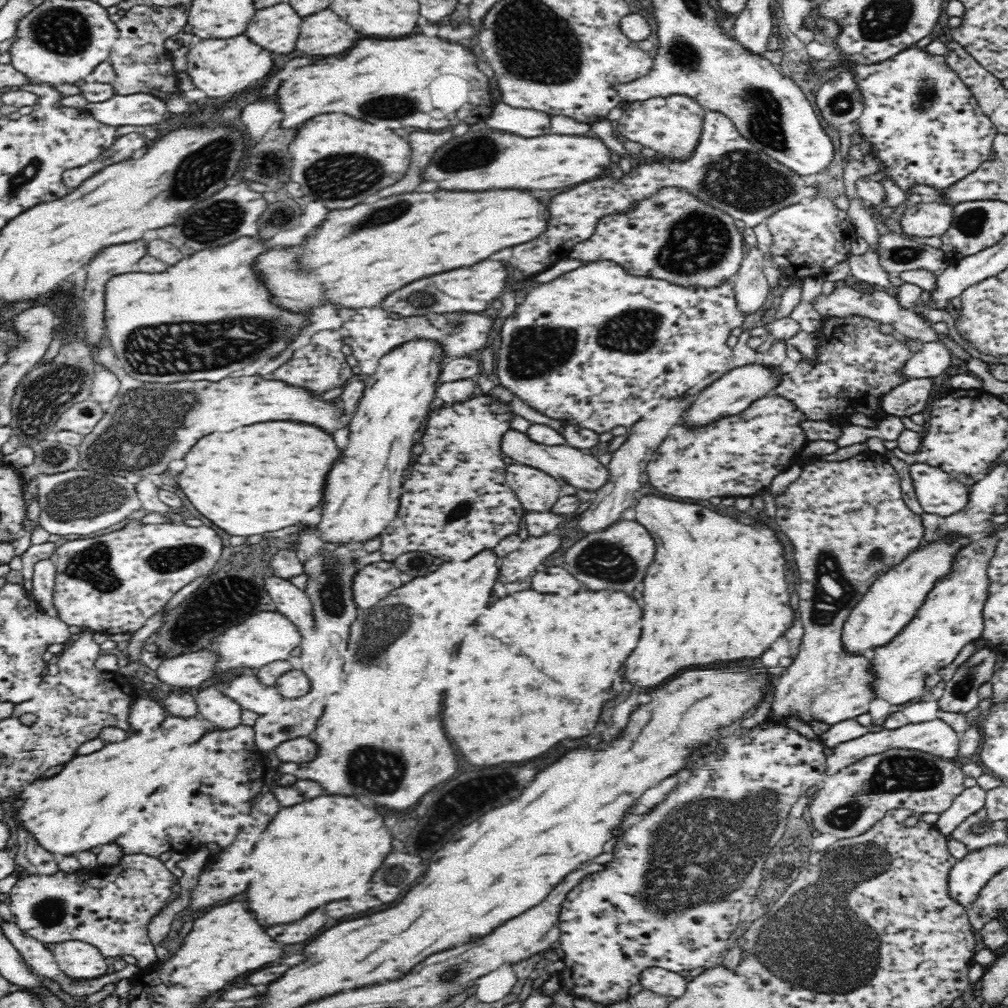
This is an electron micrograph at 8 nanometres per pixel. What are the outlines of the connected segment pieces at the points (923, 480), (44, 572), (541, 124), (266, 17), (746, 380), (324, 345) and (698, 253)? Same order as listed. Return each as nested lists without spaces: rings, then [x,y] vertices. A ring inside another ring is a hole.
[[[915,462],[909,466],[909,472],[923,512],[943,518],[968,504],[970,488],[941,468]]]
[[[45,558],[34,565],[34,574],[31,582],[31,586],[33,586],[32,593],[39,606],[52,618],[58,618],[57,610],[52,604],[53,594],[55,593],[55,576],[56,567],[52,560]]]
[[[498,102],[492,114],[486,118],[486,124],[496,130],[512,132],[518,136],[542,136],[550,132],[550,116],[538,110],[512,108],[508,104]]]
[[[275,4],[255,12],[247,24],[246,36],[270,52],[288,54],[294,50],[298,40],[300,22],[300,16],[292,10],[290,4]]]
[[[762,362],[745,364],[729,370],[694,397],[689,406],[687,418],[684,419],[682,425],[699,427],[720,418],[726,418],[726,416],[738,415],[752,402],[764,397],[770,390],[776,388],[776,384],[780,384],[780,376],[783,375],[778,367],[770,368],[768,365],[762,365]]]
[[[324,330],[316,332],[309,344],[294,350],[291,358],[271,373],[270,377],[288,385],[296,385],[308,389],[312,395],[320,396],[327,390],[342,386],[352,381],[354,374],[348,365],[346,356],[342,353],[344,341],[339,330]]]
[[[660,188],[650,199],[635,203],[635,210],[626,215],[602,216],[594,234],[582,244],[576,244],[572,254],[574,260],[610,260],[620,264],[633,276],[666,280],[672,284],[692,285],[700,288],[715,287],[732,279],[739,270],[746,253],[742,230],[734,225],[734,218],[696,199],[684,188]]]

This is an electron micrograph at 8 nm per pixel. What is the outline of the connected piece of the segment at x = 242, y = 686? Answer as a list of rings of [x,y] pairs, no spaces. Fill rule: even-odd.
[[[252,673],[238,675],[228,686],[226,695],[243,709],[265,715],[272,712],[283,696],[275,686],[267,686],[259,676]]]

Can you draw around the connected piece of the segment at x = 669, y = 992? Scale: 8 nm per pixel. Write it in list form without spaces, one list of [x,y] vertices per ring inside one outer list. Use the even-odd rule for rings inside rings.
[[[660,967],[645,968],[641,972],[639,983],[652,992],[664,996],[682,996],[686,990],[686,980],[679,973],[673,973]]]

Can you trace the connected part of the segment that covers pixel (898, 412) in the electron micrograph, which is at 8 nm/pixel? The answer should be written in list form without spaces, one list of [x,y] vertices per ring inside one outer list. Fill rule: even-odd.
[[[933,378],[908,379],[883,394],[879,405],[887,416],[911,417],[930,405],[932,386]]]

